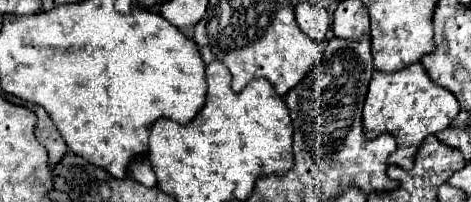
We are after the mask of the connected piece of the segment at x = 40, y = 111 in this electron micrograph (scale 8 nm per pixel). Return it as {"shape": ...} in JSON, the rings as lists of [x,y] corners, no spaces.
{"shape":[[[35,106],[33,112],[37,114],[37,126],[35,126],[35,136],[37,140],[47,148],[49,152],[49,162],[57,164],[65,154],[67,154],[67,146],[59,134],[59,130],[55,128],[53,120],[49,118],[49,114],[45,112],[45,108]]]}

